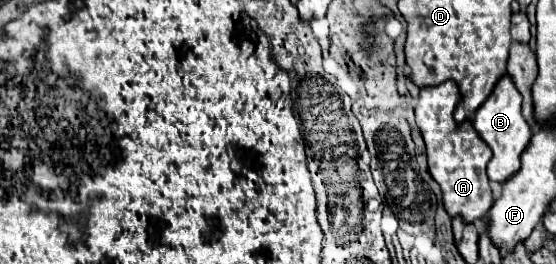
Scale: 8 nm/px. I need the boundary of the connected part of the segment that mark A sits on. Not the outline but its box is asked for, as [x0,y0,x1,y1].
[415,81,493,223]

